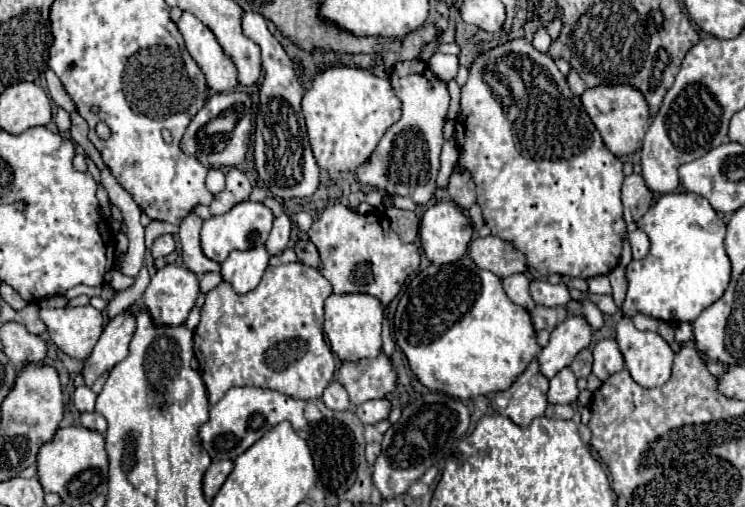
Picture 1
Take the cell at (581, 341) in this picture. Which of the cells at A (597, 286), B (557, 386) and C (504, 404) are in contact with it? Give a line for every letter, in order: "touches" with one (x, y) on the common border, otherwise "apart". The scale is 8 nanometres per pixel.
A: apart
B: touches (559, 370)
C: touches (539, 369)

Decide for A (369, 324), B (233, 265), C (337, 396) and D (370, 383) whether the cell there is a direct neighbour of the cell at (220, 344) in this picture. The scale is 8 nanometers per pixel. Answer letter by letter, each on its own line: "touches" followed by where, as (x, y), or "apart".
A: touches (324, 332)
B: touches (248, 290)
C: touches (325, 388)
D: touches (336, 370)

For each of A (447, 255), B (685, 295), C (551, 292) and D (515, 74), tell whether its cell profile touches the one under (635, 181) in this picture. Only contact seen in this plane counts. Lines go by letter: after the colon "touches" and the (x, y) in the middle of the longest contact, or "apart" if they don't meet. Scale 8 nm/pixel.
A: apart
B: touches (646, 210)
C: apart
D: touches (621, 201)

